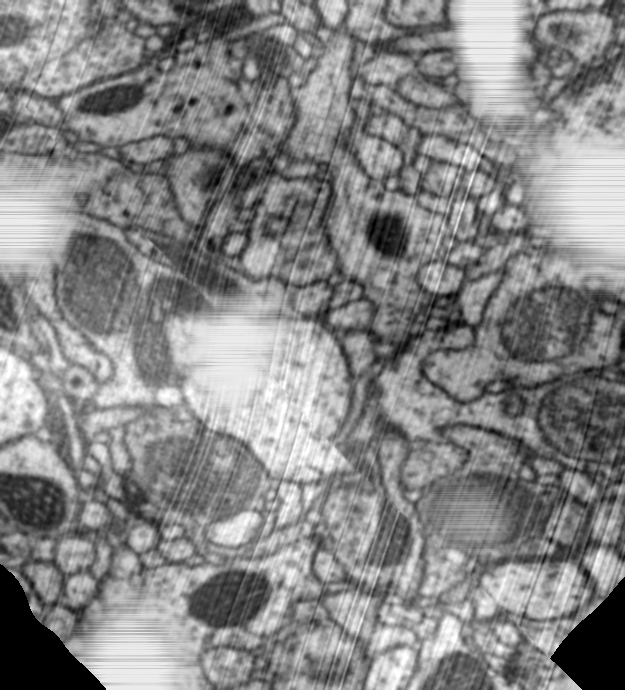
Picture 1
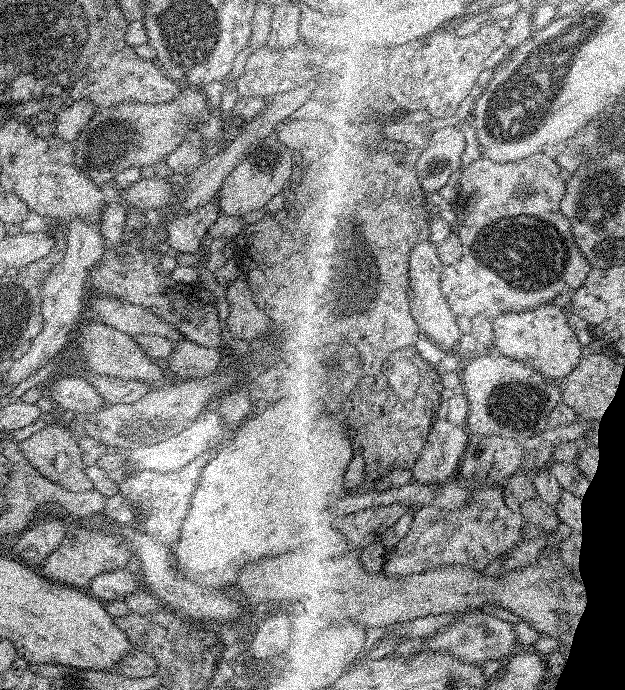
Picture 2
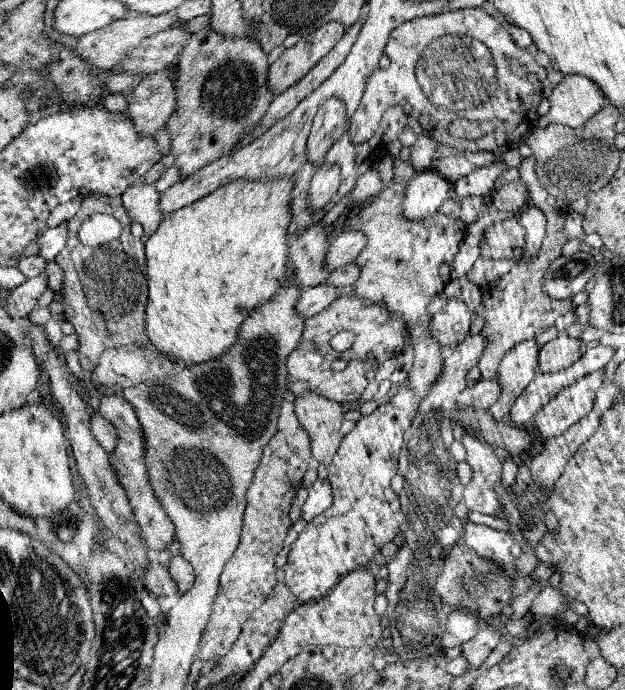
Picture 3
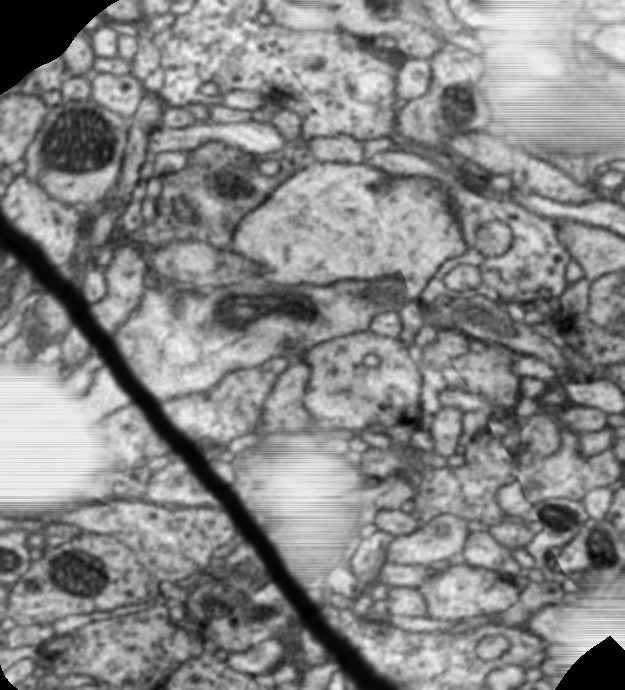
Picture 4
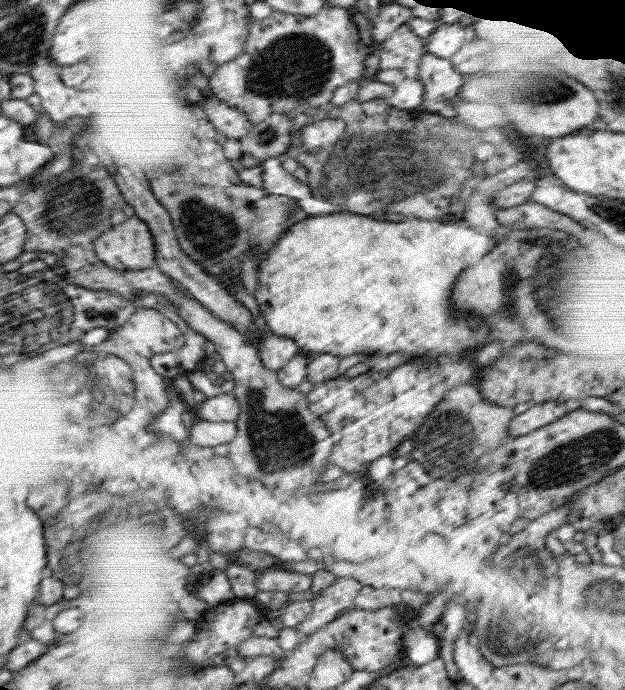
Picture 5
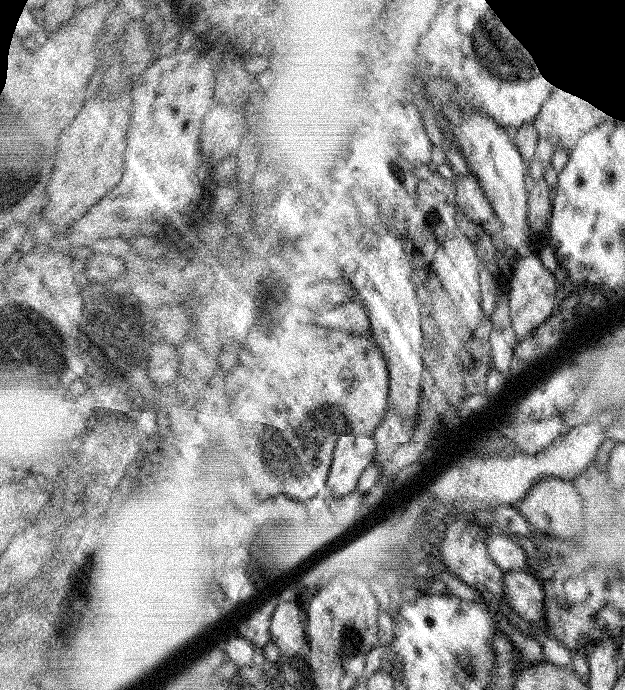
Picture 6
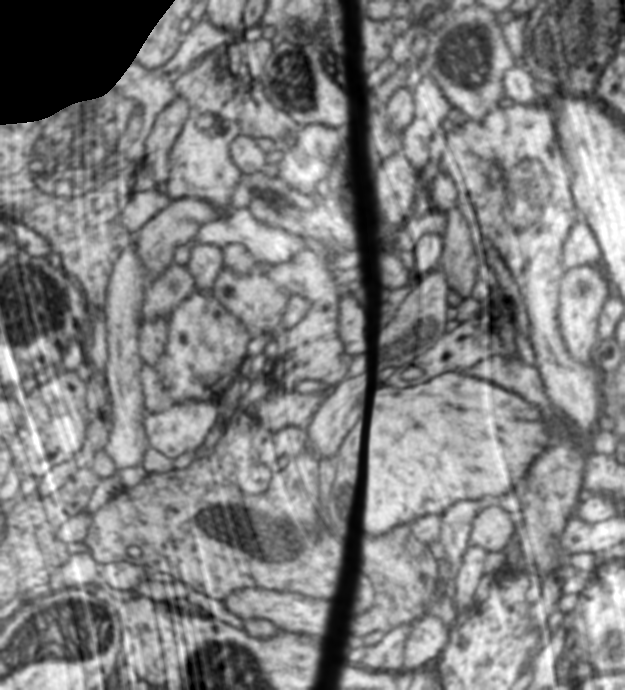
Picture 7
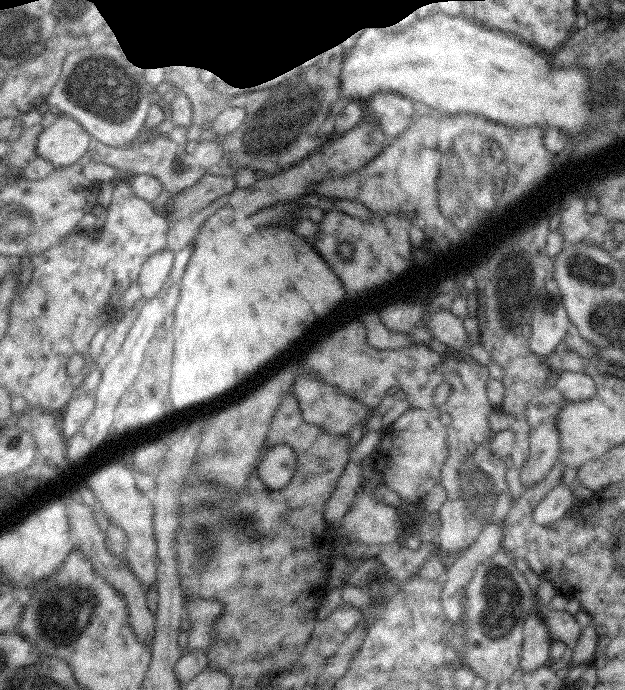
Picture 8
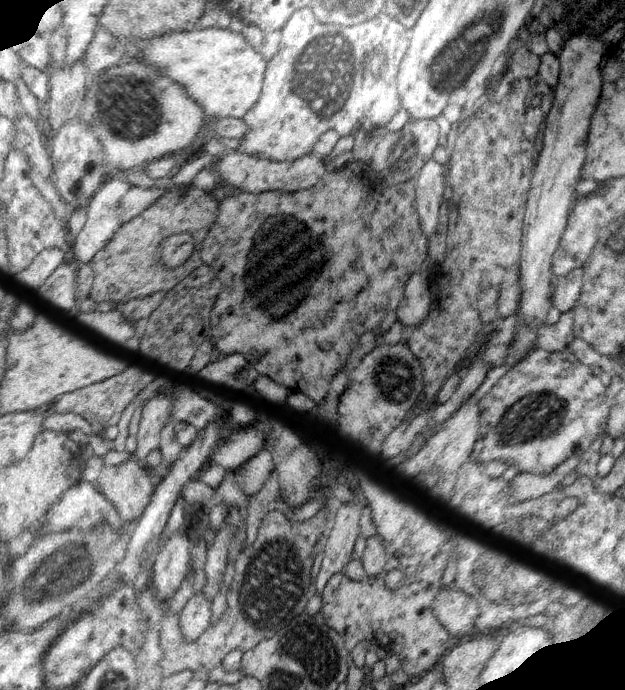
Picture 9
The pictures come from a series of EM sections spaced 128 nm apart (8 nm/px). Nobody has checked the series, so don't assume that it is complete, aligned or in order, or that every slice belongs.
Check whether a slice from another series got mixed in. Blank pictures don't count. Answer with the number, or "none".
6

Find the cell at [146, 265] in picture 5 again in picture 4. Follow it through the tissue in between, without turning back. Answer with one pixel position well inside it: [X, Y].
[531, 176]

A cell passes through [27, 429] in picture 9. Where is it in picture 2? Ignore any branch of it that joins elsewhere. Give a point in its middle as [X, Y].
[114, 585]

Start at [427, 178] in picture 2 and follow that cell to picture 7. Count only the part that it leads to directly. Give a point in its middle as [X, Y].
[119, 575]

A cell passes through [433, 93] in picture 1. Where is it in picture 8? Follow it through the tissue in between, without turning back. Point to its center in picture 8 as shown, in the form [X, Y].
[542, 419]

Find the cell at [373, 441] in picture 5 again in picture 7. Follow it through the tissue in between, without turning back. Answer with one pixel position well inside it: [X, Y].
[306, 350]

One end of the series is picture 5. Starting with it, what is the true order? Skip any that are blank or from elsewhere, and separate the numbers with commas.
5, 1, 3, 4, 8, 7, 2, 9

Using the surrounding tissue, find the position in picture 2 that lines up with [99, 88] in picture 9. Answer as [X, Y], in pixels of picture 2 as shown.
[527, 430]

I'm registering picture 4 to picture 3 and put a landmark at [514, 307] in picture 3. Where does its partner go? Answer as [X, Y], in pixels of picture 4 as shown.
[487, 483]

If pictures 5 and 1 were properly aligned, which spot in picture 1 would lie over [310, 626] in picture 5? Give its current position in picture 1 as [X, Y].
[432, 42]

